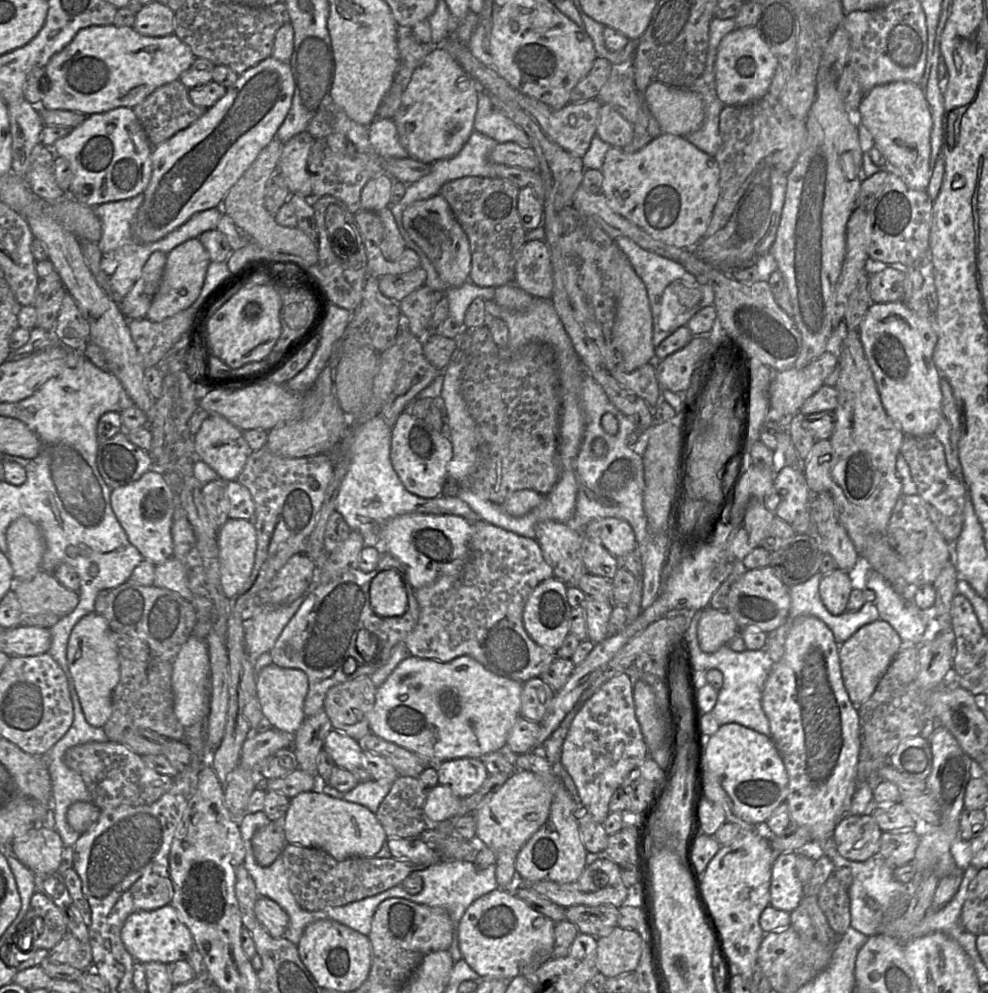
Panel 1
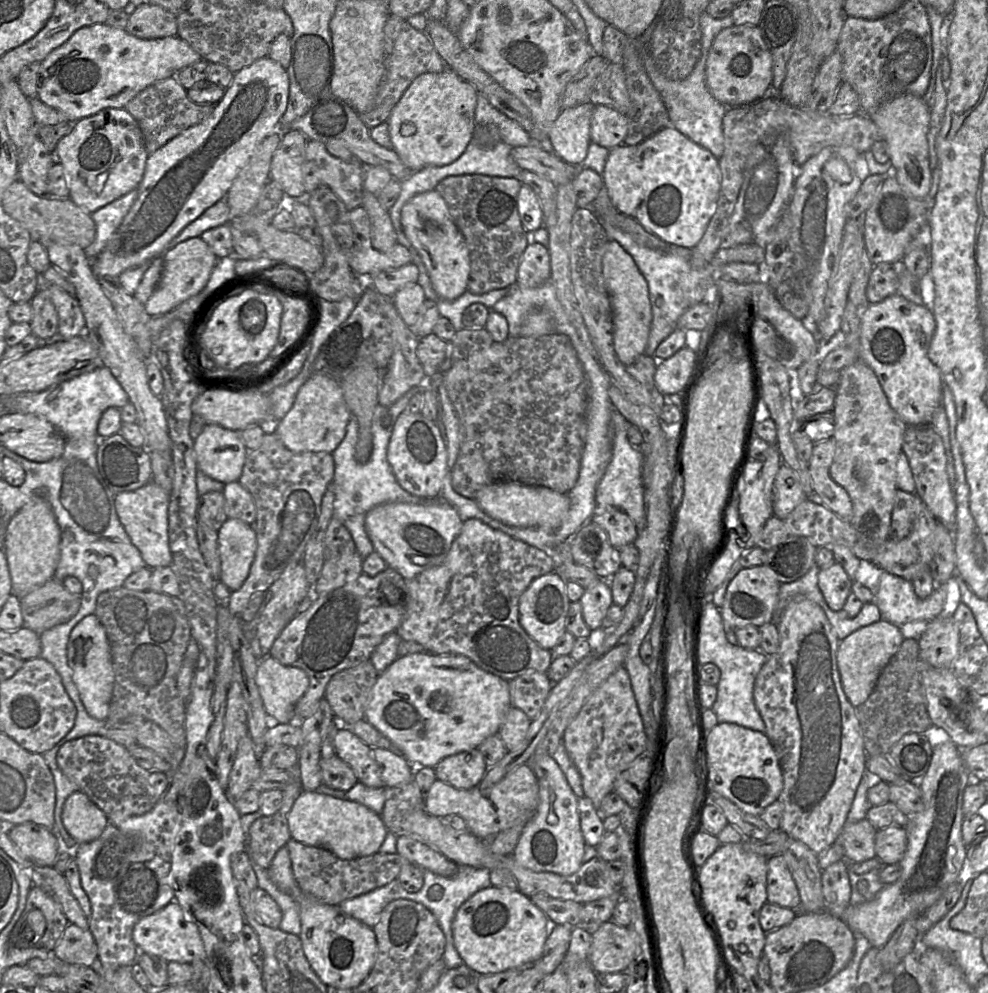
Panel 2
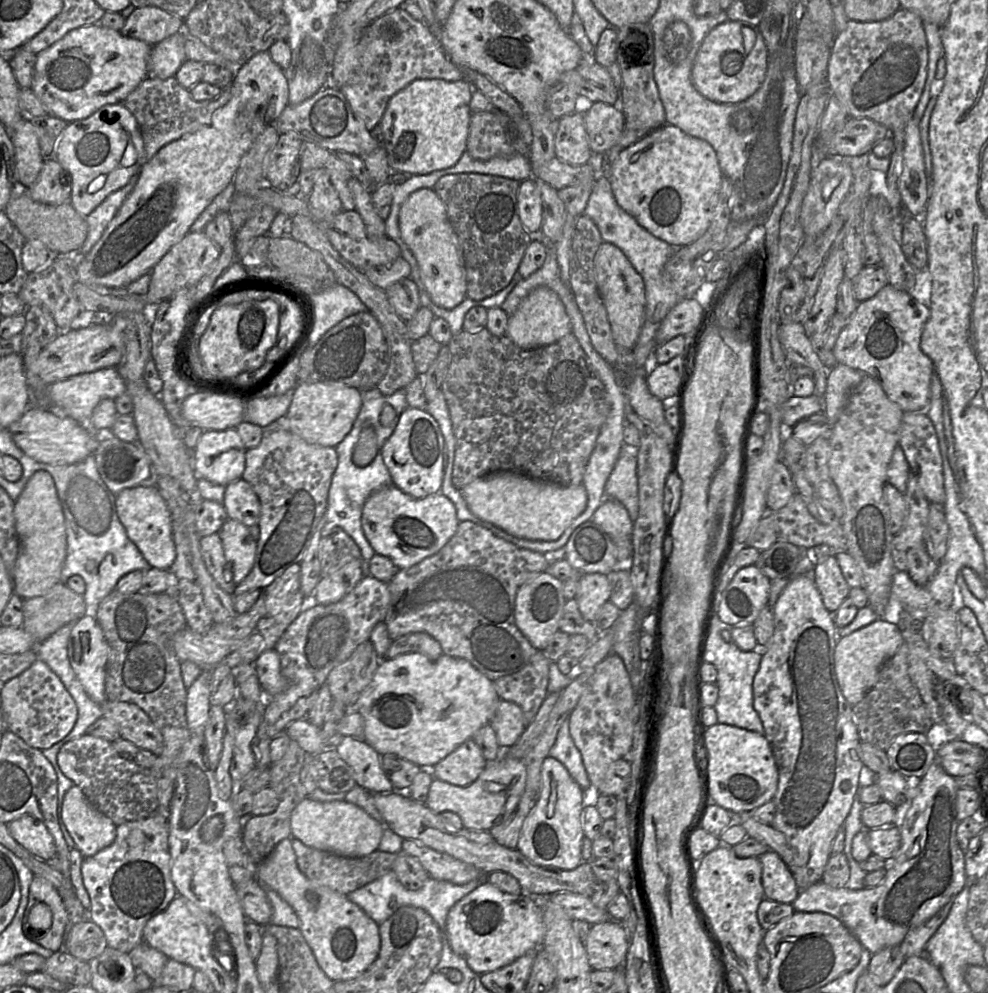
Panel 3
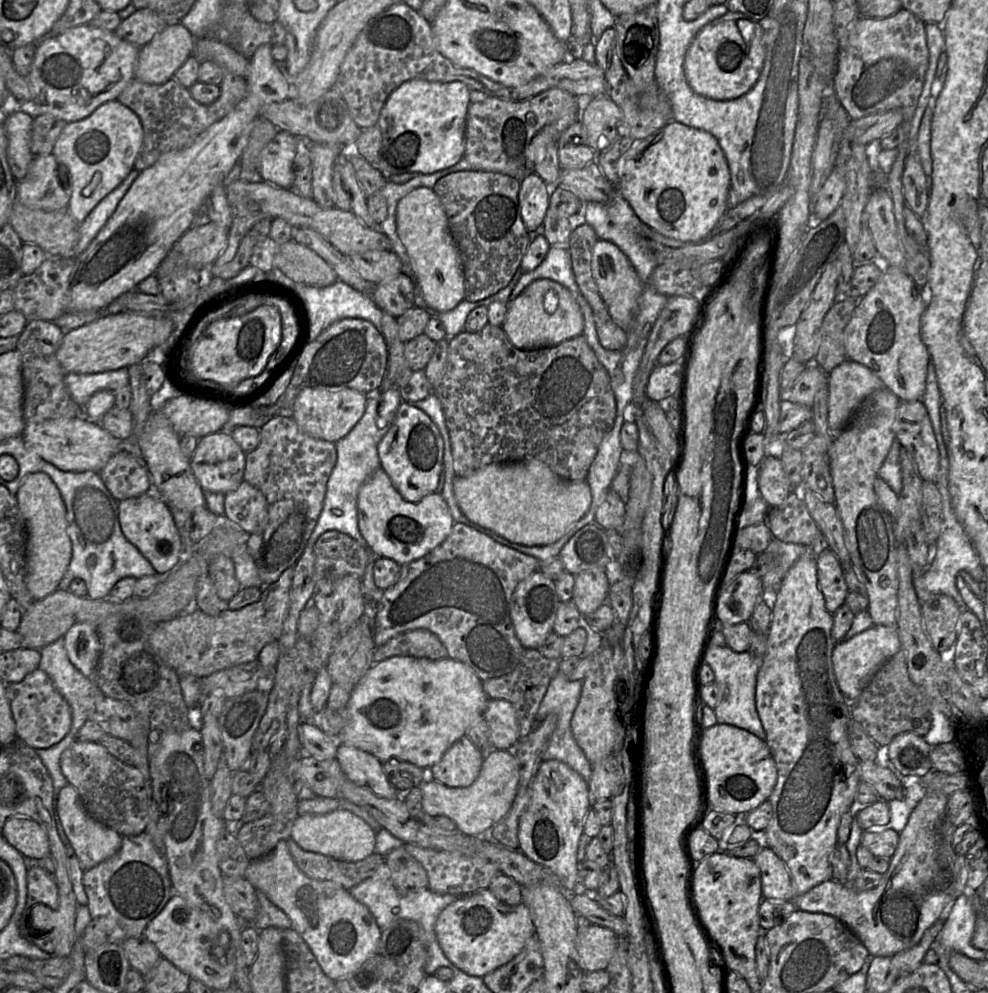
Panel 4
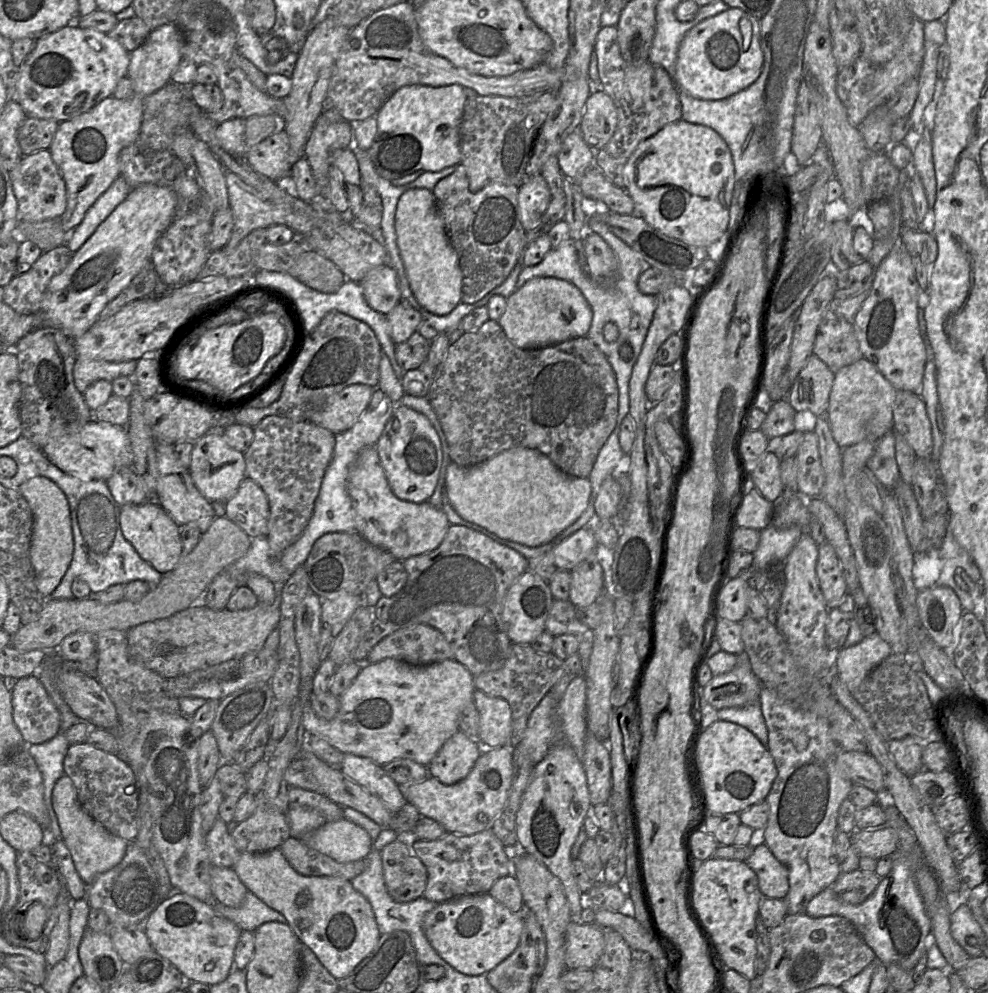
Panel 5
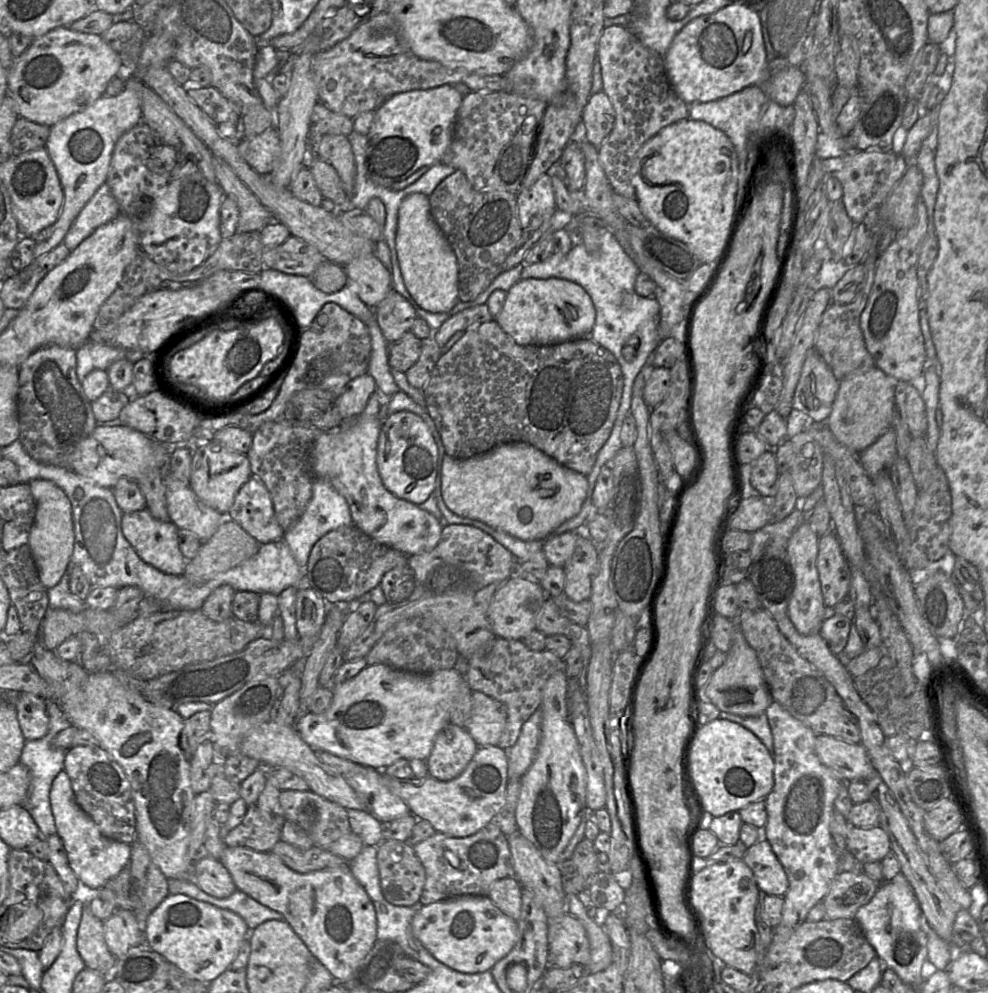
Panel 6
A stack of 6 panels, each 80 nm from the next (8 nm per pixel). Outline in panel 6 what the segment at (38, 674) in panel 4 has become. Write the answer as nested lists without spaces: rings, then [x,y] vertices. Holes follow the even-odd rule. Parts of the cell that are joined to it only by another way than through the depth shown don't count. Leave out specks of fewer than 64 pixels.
[[[19,693],[15,701],[17,719],[26,741],[43,738],[49,728],[47,702],[31,693]]]

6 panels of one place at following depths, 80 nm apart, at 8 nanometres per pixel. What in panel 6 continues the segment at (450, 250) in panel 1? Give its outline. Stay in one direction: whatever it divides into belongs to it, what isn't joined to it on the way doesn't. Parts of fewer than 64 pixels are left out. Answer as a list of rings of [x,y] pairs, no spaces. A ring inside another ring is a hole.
[[[413,193],[399,207],[396,250],[406,289],[427,312],[444,313],[458,302],[458,263],[445,235],[431,214],[429,196]]]

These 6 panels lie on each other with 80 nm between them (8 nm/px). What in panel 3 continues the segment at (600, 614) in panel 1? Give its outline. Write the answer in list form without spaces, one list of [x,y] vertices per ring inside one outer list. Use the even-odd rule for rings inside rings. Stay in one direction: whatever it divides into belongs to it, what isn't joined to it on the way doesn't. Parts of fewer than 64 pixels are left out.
[[[583,574],[578,580],[578,592],[575,600],[582,617],[593,622],[600,608],[609,601],[611,587],[604,574]]]

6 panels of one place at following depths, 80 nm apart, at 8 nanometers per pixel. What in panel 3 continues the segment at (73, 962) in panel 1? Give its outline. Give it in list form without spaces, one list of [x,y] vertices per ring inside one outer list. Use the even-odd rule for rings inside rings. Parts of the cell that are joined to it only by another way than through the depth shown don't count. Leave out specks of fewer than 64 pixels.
[[[86,918],[70,924],[62,950],[84,962],[89,962],[98,957],[106,947],[107,940],[102,929]]]

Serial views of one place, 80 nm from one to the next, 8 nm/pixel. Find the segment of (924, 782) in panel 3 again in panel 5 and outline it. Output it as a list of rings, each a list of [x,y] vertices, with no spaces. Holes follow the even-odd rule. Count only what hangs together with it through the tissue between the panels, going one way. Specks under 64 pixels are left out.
[[[898,853],[892,855],[894,861],[891,871],[881,879],[876,890],[864,902],[855,905],[845,903],[828,887],[809,901],[805,913],[815,918],[830,915],[845,917],[857,928],[881,963],[895,963],[912,971],[926,952],[925,942],[931,932],[931,922],[909,863],[904,857],[898,857]]]

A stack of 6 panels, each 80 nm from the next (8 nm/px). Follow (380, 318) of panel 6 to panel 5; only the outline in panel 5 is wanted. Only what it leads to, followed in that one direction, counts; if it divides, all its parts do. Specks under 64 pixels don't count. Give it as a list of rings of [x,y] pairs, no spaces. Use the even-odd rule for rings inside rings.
[[[400,301],[388,314],[390,335],[395,344],[407,341],[424,320],[419,311],[406,301]]]

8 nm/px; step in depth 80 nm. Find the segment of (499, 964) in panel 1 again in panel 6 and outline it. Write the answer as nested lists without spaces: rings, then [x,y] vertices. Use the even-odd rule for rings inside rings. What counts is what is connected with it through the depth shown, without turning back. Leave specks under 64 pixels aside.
[[[462,896],[422,905],[412,919],[412,931],[439,962],[461,973],[491,971],[515,946],[518,921],[503,913],[488,896]]]

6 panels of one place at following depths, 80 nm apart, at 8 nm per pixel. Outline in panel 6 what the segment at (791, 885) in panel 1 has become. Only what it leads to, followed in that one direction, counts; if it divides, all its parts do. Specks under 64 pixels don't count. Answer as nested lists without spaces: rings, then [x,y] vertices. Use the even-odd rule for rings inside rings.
[[[757,841],[748,847],[742,859],[752,870],[763,895],[783,897],[789,888],[787,874],[769,841]]]

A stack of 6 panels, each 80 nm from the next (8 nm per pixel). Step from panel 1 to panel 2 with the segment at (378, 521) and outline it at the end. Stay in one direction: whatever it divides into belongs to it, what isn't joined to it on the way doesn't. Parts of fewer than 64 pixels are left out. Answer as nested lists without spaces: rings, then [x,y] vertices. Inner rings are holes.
[[[419,387],[410,389],[390,407],[384,407],[380,404],[376,406],[371,426],[373,450],[367,463],[360,464],[355,459],[355,446],[358,439],[359,424],[357,418],[352,415],[346,428],[345,437],[331,453],[334,460],[332,486],[334,488],[335,499],[333,503],[333,517],[339,520],[347,528],[356,546],[356,551],[362,559],[366,558],[374,551],[372,542],[365,529],[365,517],[372,508],[386,503],[422,504],[427,501],[442,500],[440,495],[435,499],[422,499],[405,491],[399,485],[387,460],[387,448],[394,424],[398,416],[407,408],[409,400],[419,391],[421,391],[421,388]],[[385,415],[391,417],[391,424],[388,427],[383,427],[381,423],[381,420]]]

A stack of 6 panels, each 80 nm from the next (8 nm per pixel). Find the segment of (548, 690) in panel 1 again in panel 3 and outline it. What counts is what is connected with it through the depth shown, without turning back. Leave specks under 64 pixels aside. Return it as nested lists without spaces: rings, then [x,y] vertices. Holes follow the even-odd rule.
[[[538,651],[520,671],[493,681],[500,699],[513,702],[521,708],[526,727],[533,721],[548,695],[550,663],[542,651]]]

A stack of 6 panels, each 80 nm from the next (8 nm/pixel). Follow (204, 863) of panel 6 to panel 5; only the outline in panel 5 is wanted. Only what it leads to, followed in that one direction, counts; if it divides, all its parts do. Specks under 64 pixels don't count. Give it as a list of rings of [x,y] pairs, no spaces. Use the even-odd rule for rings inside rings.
[[[213,865],[210,871],[211,890],[216,902],[225,906],[239,907],[248,892],[233,868]]]

